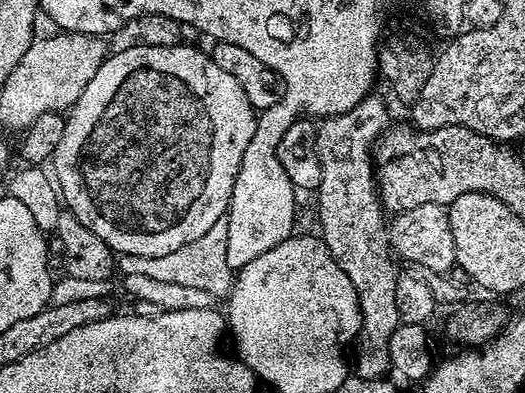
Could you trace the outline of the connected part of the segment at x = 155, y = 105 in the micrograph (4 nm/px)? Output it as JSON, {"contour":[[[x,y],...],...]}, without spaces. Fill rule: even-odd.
{"contour":[[[180,44],[171,48],[153,48],[143,45],[143,70],[119,90],[119,98],[111,102],[111,110],[107,110],[107,118],[99,122],[99,130],[95,130],[95,138],[91,138],[91,150],[87,150],[87,182],[91,182],[91,190],[95,190],[95,198],[99,198],[99,206],[103,206],[103,214],[107,218],[95,218],[99,226],[94,226],[91,230],[101,240],[107,242],[116,255],[122,256],[165,256],[168,252],[177,252],[184,244],[189,244],[189,240],[197,240],[200,236],[205,236],[217,220],[221,220],[227,213],[227,205],[233,196],[233,184],[237,180],[237,172],[241,168],[241,156],[245,156],[245,148],[249,148],[249,140],[253,140],[255,131],[255,119],[257,111],[249,104],[249,96],[245,96],[245,88],[229,76],[217,64],[213,64],[210,53],[206,49],[198,50],[195,46]]]}

